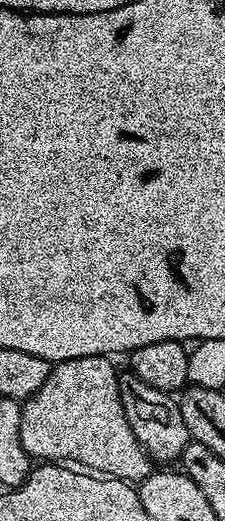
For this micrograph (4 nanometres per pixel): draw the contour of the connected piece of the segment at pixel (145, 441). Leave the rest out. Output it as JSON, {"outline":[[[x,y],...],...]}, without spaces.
{"outline":[[[132,373],[118,374],[117,384],[123,409],[127,413],[127,421],[131,425],[131,433],[135,433],[141,448],[149,454],[154,464],[176,464],[183,449],[191,441],[187,424],[183,421],[180,402],[170,392],[154,389],[153,386],[147,385],[147,381],[139,381],[139,377]]]}

